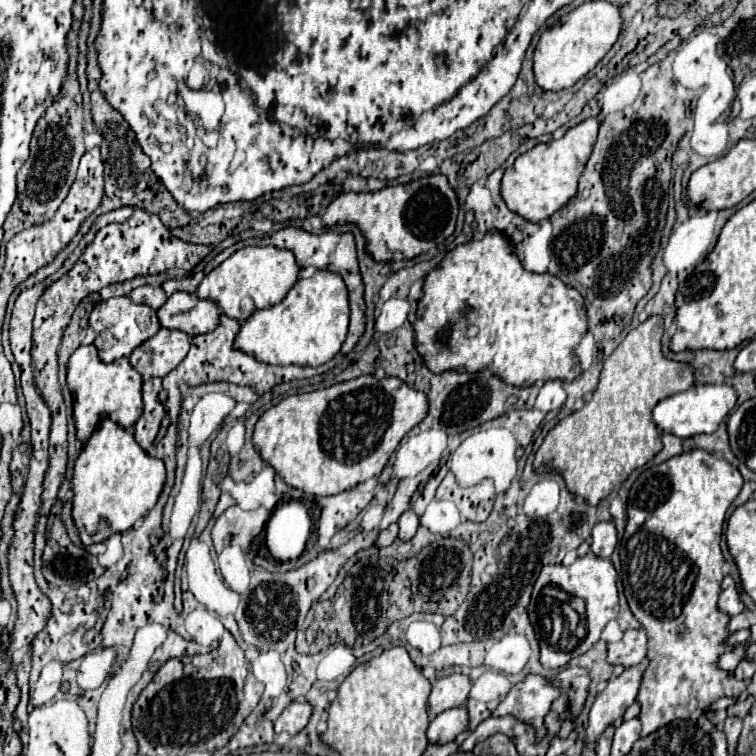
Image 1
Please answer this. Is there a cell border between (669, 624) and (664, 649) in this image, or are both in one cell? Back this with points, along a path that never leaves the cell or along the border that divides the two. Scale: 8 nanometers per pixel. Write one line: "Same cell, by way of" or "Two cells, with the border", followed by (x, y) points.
Same cell, by way of (674, 635)

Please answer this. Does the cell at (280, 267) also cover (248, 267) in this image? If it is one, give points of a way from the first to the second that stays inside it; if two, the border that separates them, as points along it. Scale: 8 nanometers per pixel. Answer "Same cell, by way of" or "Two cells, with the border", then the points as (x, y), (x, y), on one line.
Same cell, by way of (264, 271)

